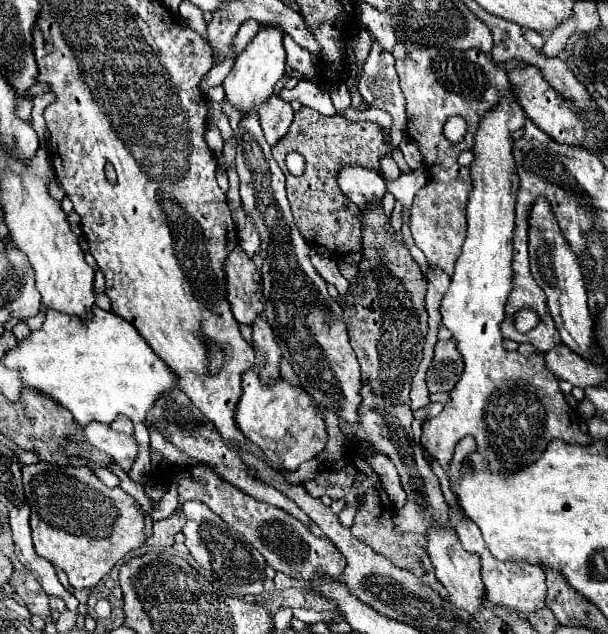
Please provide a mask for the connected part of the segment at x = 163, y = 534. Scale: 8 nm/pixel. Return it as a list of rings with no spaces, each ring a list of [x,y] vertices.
[[[176,511],[172,517],[168,517],[168,519],[154,521],[154,533],[152,533],[152,537],[146,541],[146,545],[164,545],[164,547],[172,545],[172,543],[174,543],[174,535],[176,535],[178,531],[182,531],[184,523],[186,523],[186,519],[184,519],[184,515],[180,515],[178,511]]]

